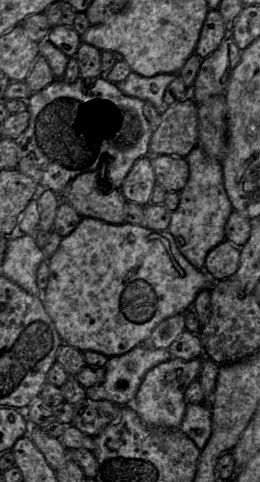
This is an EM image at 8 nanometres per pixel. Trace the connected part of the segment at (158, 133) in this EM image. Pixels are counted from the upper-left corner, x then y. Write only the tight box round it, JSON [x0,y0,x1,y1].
[149,95,198,157]

